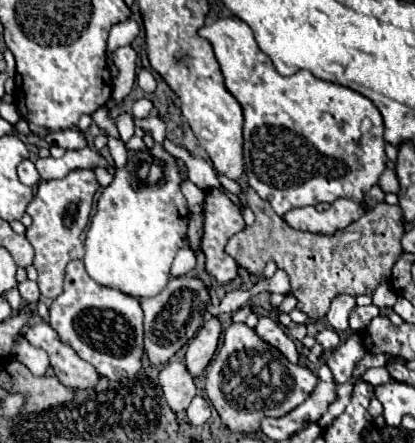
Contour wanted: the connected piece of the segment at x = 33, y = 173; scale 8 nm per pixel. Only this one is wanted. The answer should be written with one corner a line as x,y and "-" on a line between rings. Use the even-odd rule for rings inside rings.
24,159
20,165
18,165
18,179
24,183
24,185
36,185
40,181
40,175
34,167
34,163
30,159

